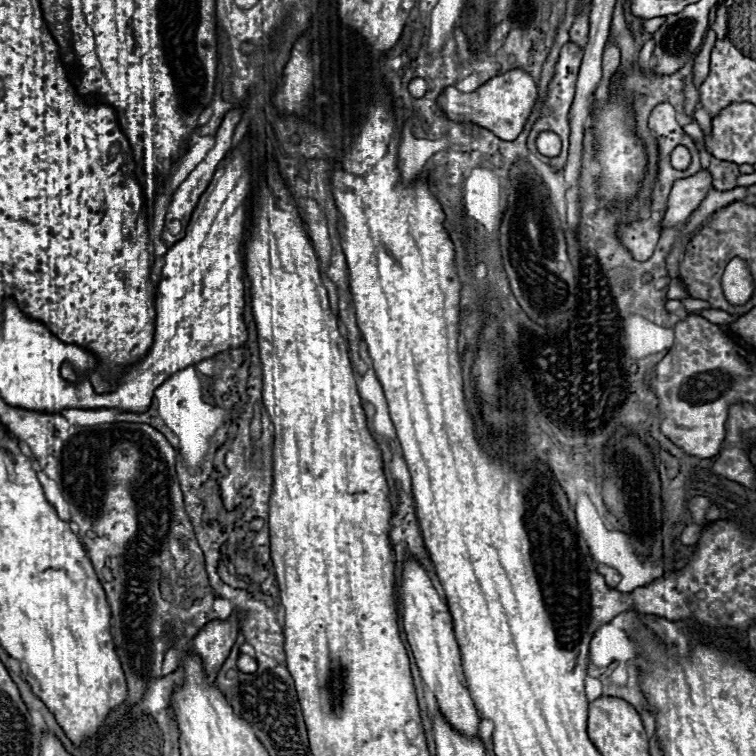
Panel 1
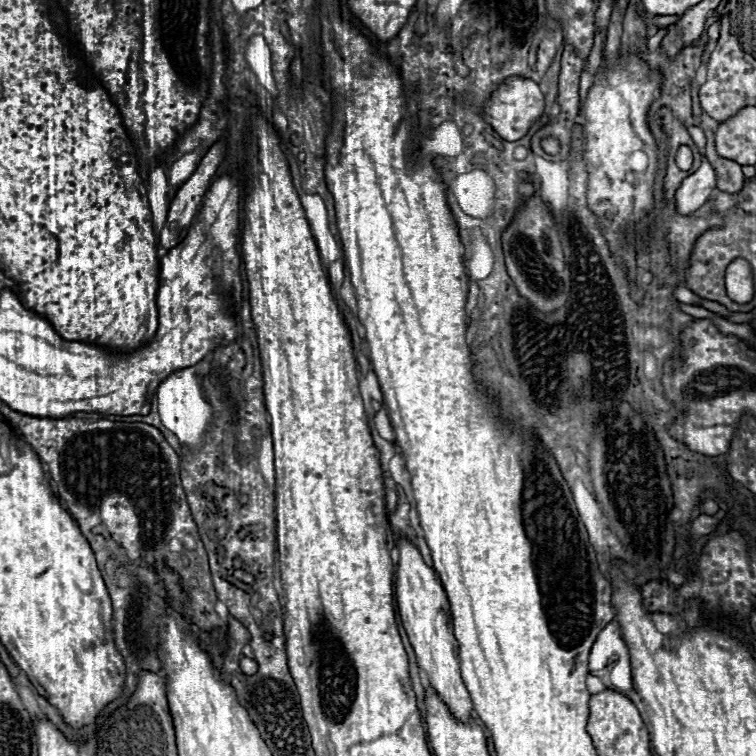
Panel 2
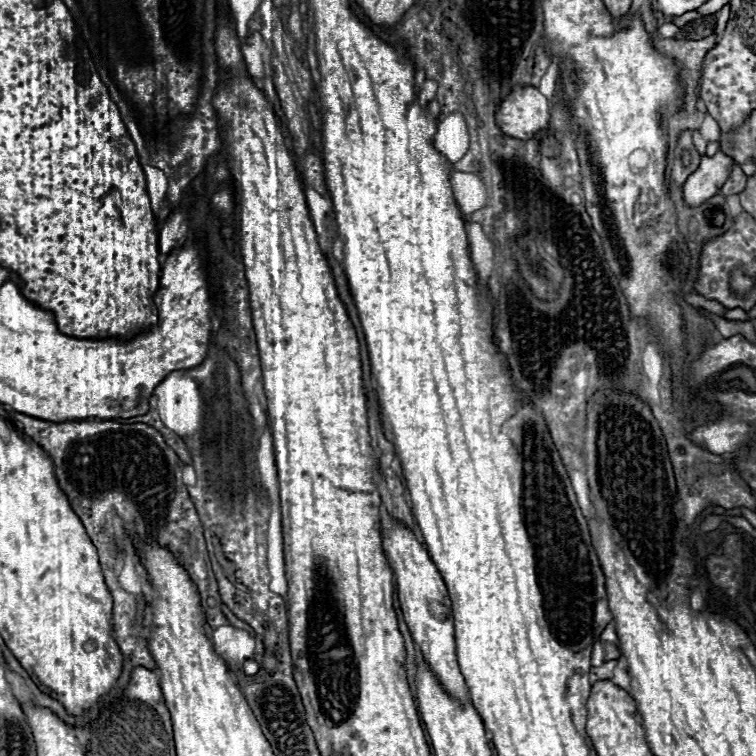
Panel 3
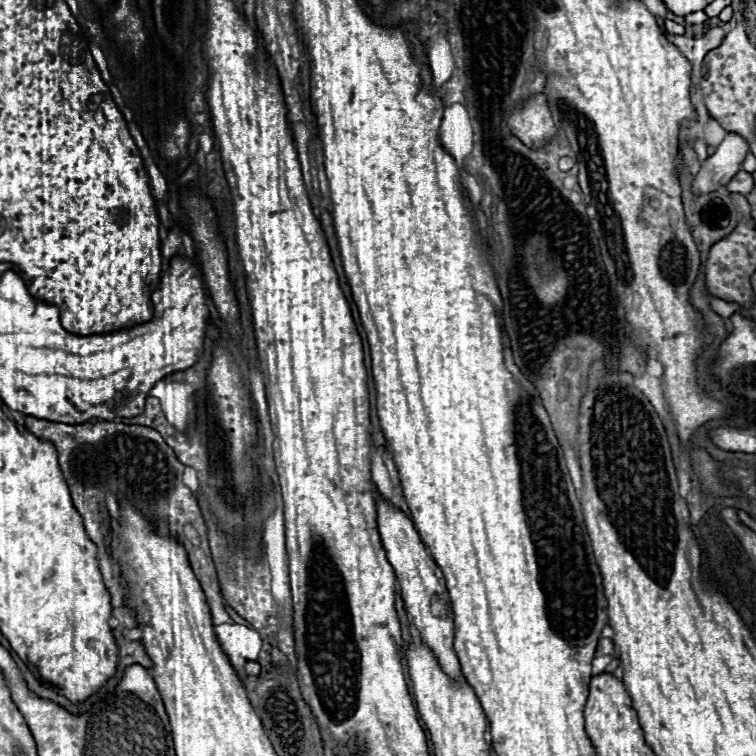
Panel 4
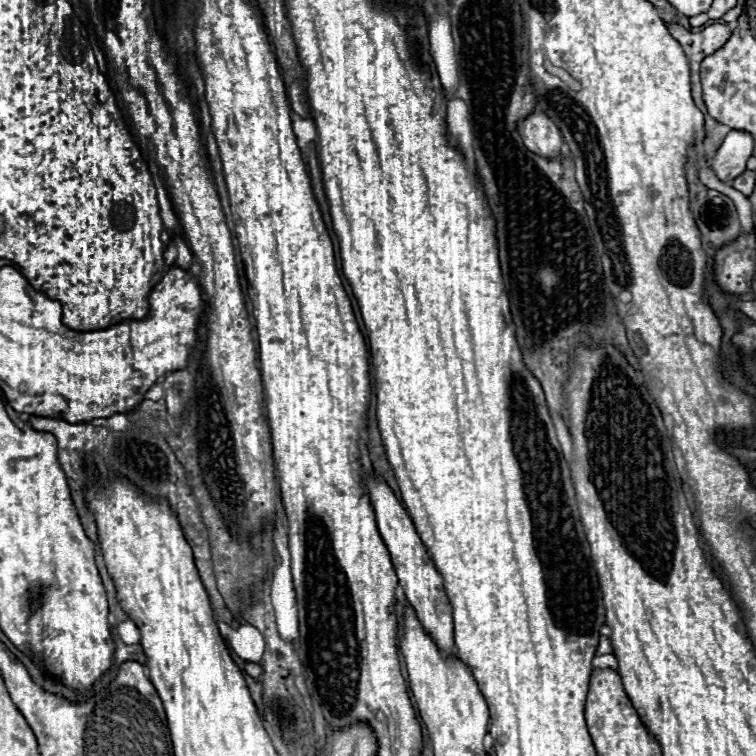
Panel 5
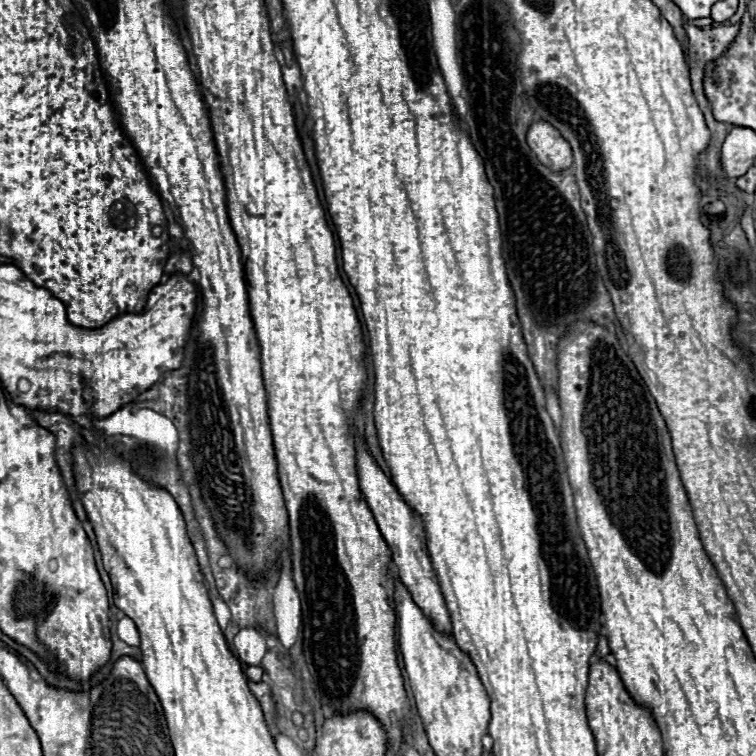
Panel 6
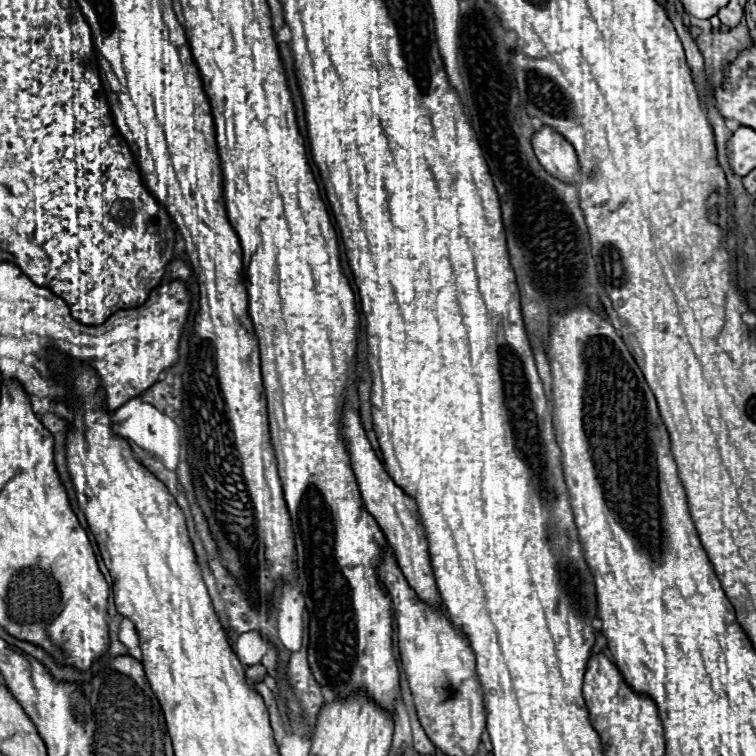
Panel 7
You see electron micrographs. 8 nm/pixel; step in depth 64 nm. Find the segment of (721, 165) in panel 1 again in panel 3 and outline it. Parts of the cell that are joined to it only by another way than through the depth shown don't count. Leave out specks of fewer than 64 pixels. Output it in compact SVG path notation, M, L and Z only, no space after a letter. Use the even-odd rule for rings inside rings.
M734 166L732 168L732 174L728 176L726 184L720 188L722 194L730 196L730 194L740 194L744 188L746 188L746 182L748 182L748 176L742 172L740 166Z

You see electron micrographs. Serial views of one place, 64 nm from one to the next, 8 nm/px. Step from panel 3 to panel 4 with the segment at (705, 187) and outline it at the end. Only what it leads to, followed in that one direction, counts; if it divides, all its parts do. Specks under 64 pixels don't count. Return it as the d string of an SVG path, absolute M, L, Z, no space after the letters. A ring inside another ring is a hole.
M728 132L724 142L716 148L714 156L710 156L702 164L698 176L694 178L694 194L708 194L718 190L720 186L726 186L730 178L734 178L742 170L748 152L750 148L746 138L736 132Z

